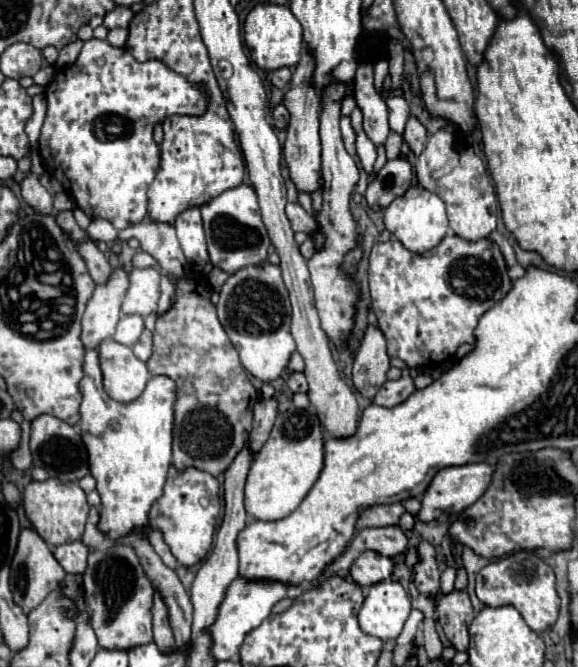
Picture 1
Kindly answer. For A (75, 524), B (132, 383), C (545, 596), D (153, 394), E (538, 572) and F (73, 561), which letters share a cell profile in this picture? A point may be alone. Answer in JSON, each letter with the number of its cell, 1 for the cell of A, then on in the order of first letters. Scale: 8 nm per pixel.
{"A":1,"B":2,"C":3,"D":4,"E":3,"F":5}

